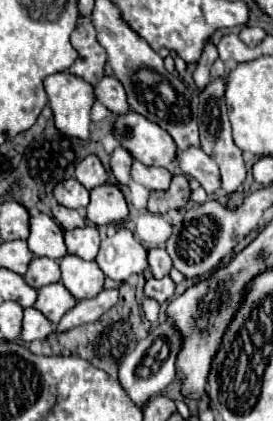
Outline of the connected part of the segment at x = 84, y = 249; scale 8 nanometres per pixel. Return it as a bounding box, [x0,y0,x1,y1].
[63,225,101,261]

